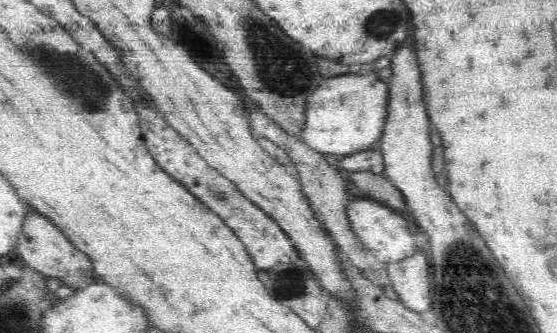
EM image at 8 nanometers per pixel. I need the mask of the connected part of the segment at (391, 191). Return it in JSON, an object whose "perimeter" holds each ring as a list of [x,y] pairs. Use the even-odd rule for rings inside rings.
{"perimeter":[[[369,171],[352,172],[351,180],[363,194],[367,194],[374,201],[384,203],[391,209],[406,206],[401,191],[384,174],[373,174]]]}

